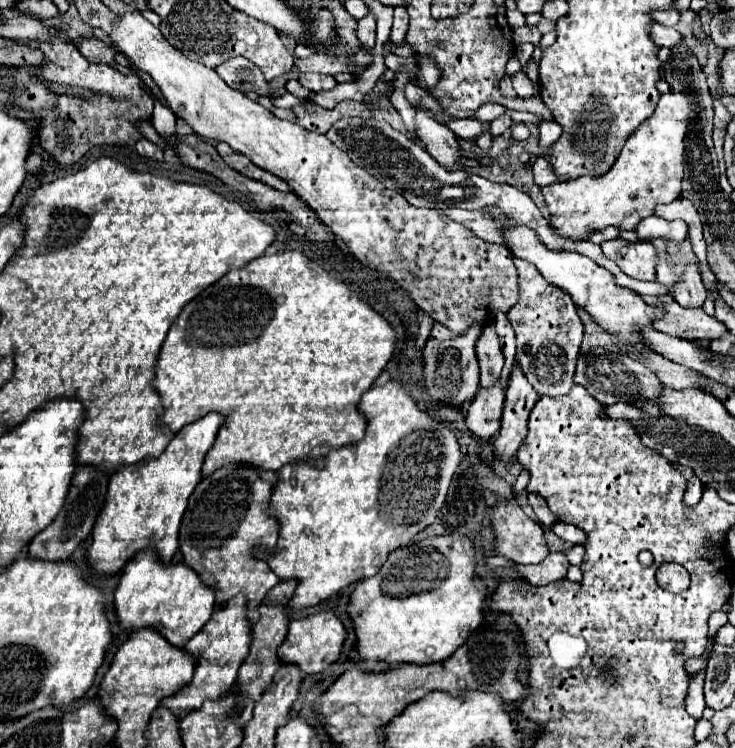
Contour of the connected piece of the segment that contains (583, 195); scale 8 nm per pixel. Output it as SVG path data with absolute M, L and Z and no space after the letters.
M663 94L653 116L647 118L627 140L623 146L619 158L611 166L609 172L603 176L583 176L569 182L555 182L551 186L543 188L545 202L549 206L551 218L549 222L559 230L559 234L565 234L573 240L583 240L593 230L603 230L607 226L617 226L621 230L633 230L643 218L651 216L659 204L669 204L679 198L681 194L681 180L683 180L683 148L685 148L685 132L689 118L697 116L697 104L691 94Z

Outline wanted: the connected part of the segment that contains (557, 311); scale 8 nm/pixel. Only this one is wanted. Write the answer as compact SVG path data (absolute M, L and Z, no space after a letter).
M515 258L515 268L519 274L519 300L507 316L517 336L517 362L541 396L567 394L573 386L575 362L583 340L583 324L577 316L577 306L563 290L547 284L529 262Z

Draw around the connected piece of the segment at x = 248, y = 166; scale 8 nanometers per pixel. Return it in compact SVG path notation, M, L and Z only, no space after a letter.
M219 142L219 144L217 144L217 152L221 154L221 158L223 158L233 170L241 172L243 176L253 178L253 180L259 180L259 182L263 182L263 184L267 184L267 186L273 186L275 190L281 190L281 192L293 192L293 190L287 186L285 180L277 178L275 174L269 174L267 170L261 170L261 168L255 166L247 156L243 156L241 152L235 152L229 144Z

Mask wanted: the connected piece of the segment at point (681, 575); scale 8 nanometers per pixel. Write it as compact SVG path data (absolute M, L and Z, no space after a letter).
M663 563L656 571L657 584L674 594L681 593L690 585L690 575L677 563Z

